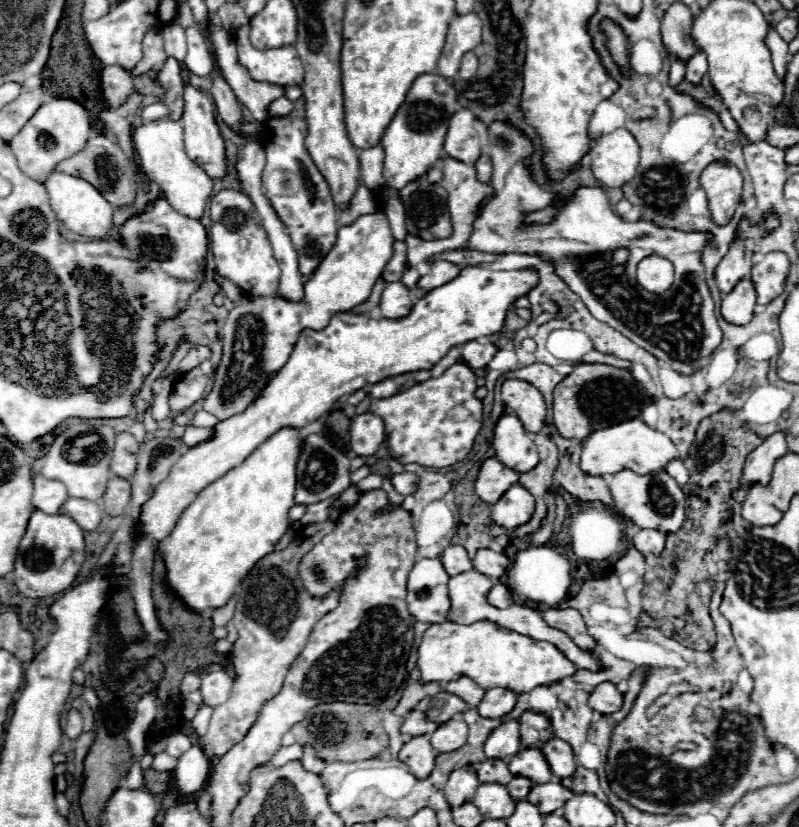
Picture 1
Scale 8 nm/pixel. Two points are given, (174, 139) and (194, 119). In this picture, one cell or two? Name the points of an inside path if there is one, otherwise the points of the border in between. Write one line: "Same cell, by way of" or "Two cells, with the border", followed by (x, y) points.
Two cells, with the border (179, 121), (180, 125), (184, 128), (186, 153), (213, 180), (224, 178), (227, 173), (225, 140)

